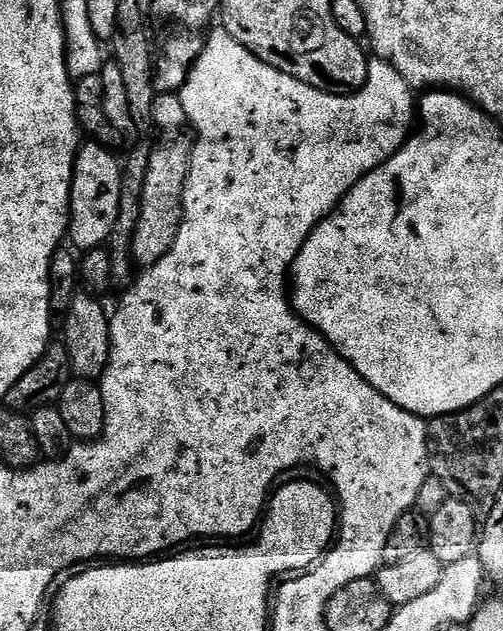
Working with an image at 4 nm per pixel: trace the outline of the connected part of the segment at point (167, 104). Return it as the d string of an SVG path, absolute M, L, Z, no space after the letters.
M162 92L154 98L153 122L158 135L155 137L155 144L150 154L150 164L144 172L146 186L142 186L142 210L138 214L138 226L132 239L132 259L140 266L157 264L174 246L180 224L184 220L184 187L188 181L188 171L194 147L192 126L188 123L188 115L185 108L182 107L177 93Z

